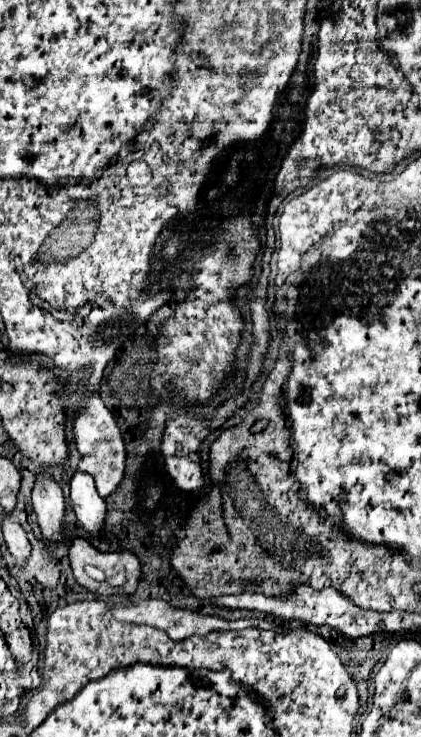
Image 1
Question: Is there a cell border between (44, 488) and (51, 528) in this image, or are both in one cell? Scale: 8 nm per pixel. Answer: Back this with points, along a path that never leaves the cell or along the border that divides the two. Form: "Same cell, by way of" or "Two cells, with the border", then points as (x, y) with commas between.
Same cell, by way of (54, 506)

